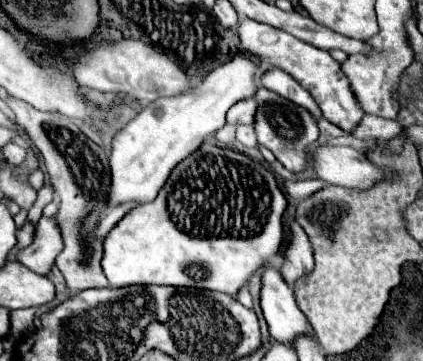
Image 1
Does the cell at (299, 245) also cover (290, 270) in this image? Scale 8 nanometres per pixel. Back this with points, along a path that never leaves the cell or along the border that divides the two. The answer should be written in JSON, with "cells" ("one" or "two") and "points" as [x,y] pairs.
{"cells":"one","points":[[292,270]]}

